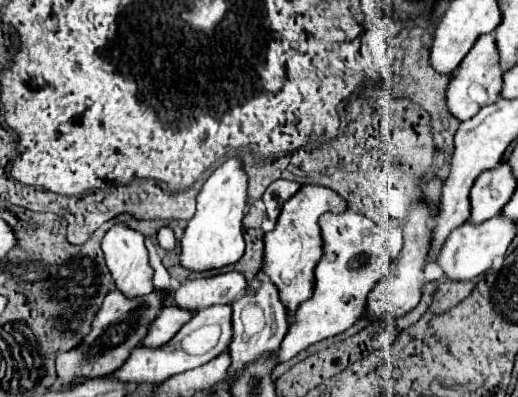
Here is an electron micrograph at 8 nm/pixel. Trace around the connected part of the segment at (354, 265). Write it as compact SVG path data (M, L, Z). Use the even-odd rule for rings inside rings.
M326 213L320 217L320 229L324 239L324 257L316 267L316 287L310 299L298 305L290 315L288 333L282 339L278 351L270 351L266 359L288 361L308 345L322 341L326 337L338 335L352 327L356 319L366 311L366 299L370 289L390 273L390 263L402 249L402 235L398 229L398 241L394 235L384 235L384 231L360 213Z

